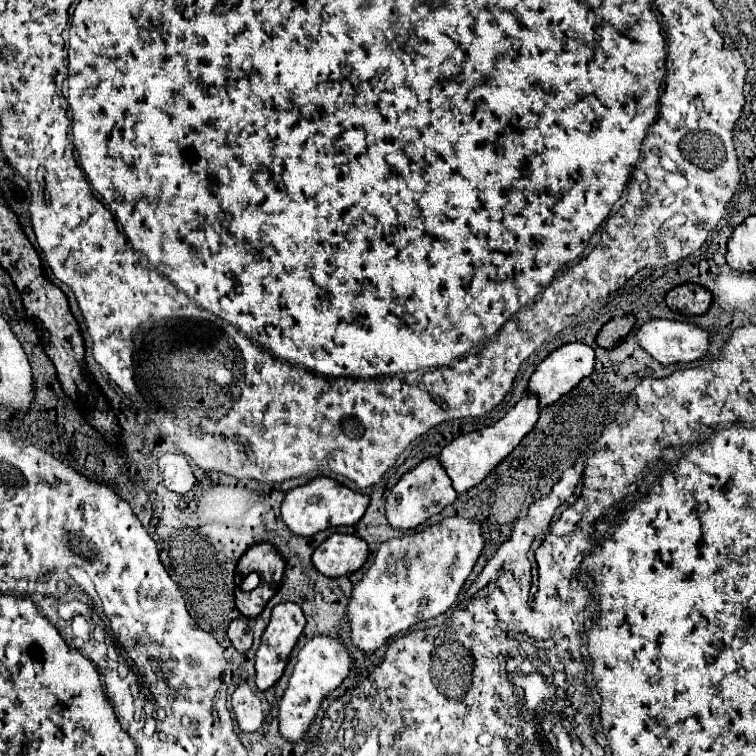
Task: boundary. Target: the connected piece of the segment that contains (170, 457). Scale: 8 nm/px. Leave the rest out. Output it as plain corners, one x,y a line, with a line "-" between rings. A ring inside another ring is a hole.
175,452
163,454
159,458
159,474
163,476
165,486
179,494
189,492
195,484
193,470
183,454
175,454

